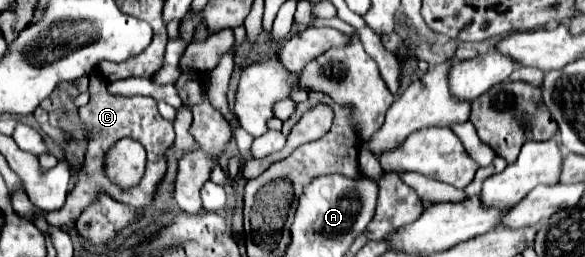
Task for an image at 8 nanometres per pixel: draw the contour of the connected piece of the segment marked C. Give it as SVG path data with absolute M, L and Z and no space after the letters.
M99 73L91 75L89 93L91 93L91 101L83 109L79 109L83 131L87 135L87 153L85 153L83 173L79 175L73 191L69 193L65 207L61 211L43 215L51 225L61 227L65 231L75 229L75 223L77 223L79 215L83 213L83 209L87 209L87 205L95 203L99 193L111 193L111 183L101 177L103 175L103 155L111 147L111 143L115 143L121 137L133 137L147 149L147 169L145 169L145 175L143 175L141 183L135 189L131 189L127 193L121 193L119 199L115 199L115 201L119 201L123 205L131 205L135 209L145 209L147 205L151 205L155 201L157 185L165 177L165 171L167 171L167 155L165 153L175 141L173 123L165 121L159 115L157 101L153 97L141 97L141 95L119 97L119 95L111 95L107 91L105 81L99 79Z

